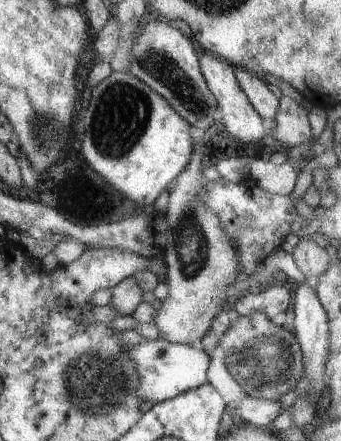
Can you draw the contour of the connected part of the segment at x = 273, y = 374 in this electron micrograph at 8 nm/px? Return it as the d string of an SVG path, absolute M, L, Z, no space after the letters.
M250 312L232 322L220 339L225 364L232 378L244 388L248 397L278 400L288 391L294 390L300 376L302 349L296 335L284 326L278 326L260 312Z

